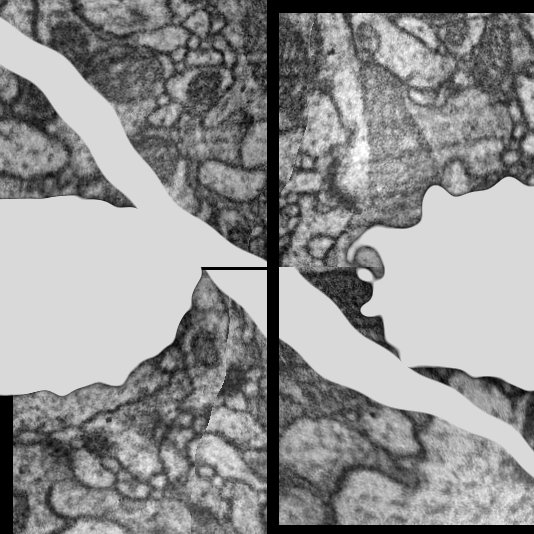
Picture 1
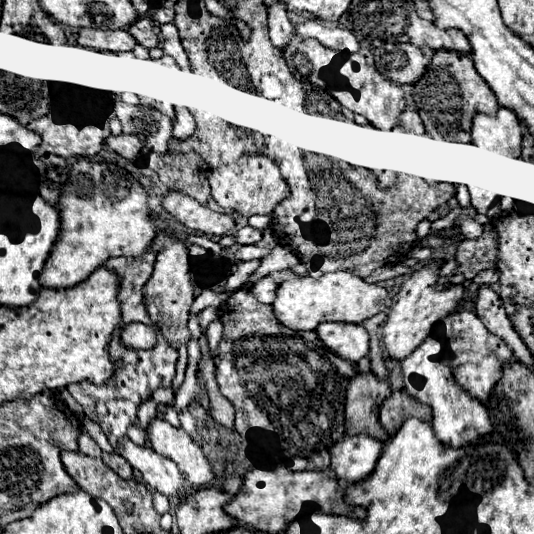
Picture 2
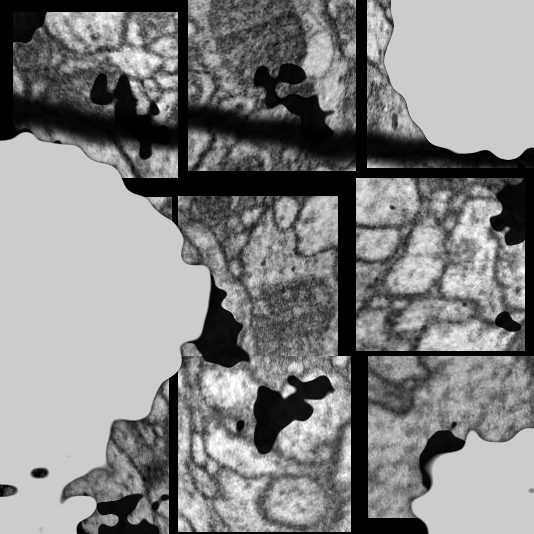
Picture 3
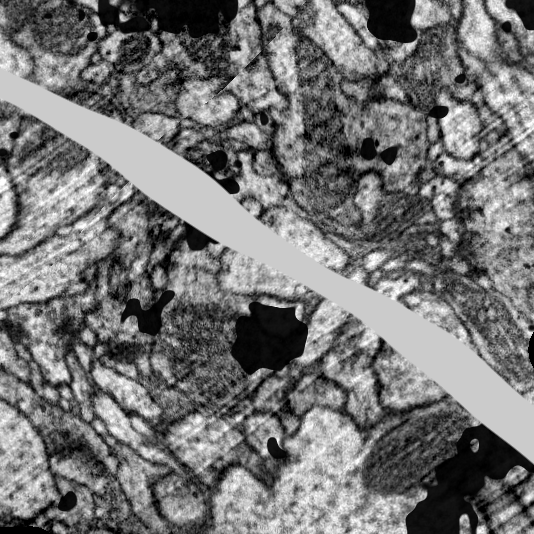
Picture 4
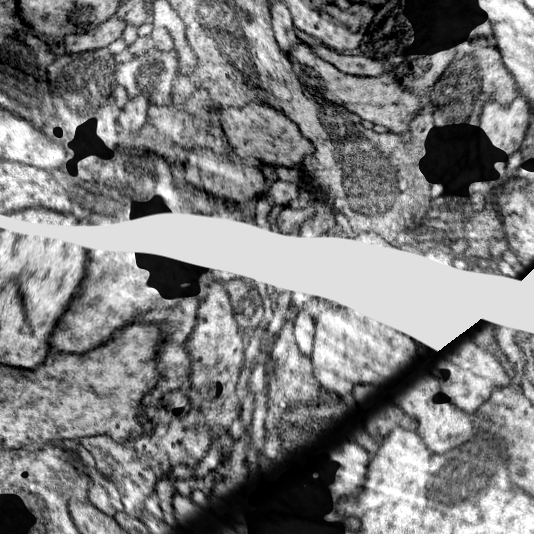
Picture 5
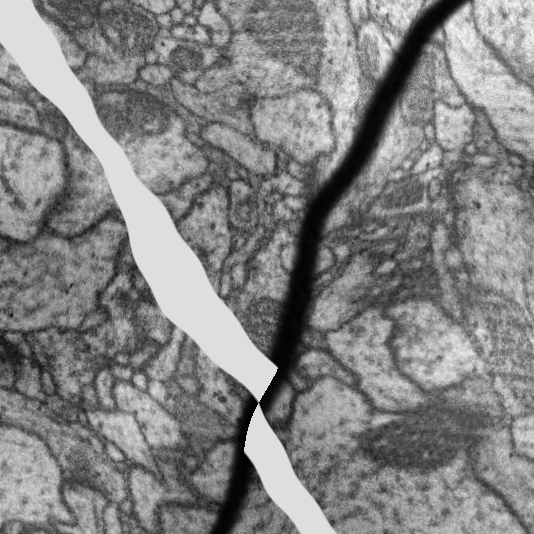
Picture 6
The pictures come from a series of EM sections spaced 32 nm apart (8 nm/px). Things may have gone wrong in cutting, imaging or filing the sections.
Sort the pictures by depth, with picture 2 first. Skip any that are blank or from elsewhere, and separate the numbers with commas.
2, 5, 6, 1, 4, 3

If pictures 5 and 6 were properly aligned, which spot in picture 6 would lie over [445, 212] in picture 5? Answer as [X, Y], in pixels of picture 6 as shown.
[395, 205]

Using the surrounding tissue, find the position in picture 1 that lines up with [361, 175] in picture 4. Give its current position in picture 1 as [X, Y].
[443, 161]

